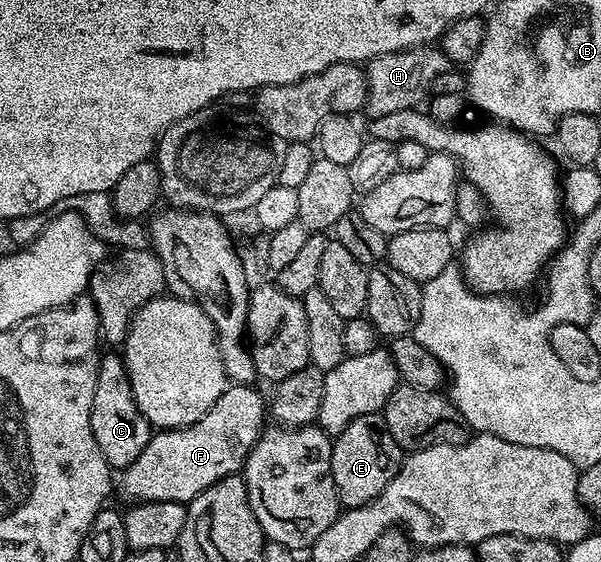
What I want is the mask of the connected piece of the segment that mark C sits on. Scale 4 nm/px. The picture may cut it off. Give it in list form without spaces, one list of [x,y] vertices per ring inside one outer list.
[[[102,355],[97,365],[95,398],[91,406],[91,434],[95,434],[95,442],[99,442],[99,450],[103,450],[103,458],[107,458],[109,467],[113,470],[131,466],[131,462],[135,462],[139,454],[143,454],[149,441],[151,425],[147,418],[143,418],[131,394],[131,382],[125,370],[124,359],[120,355]]]

